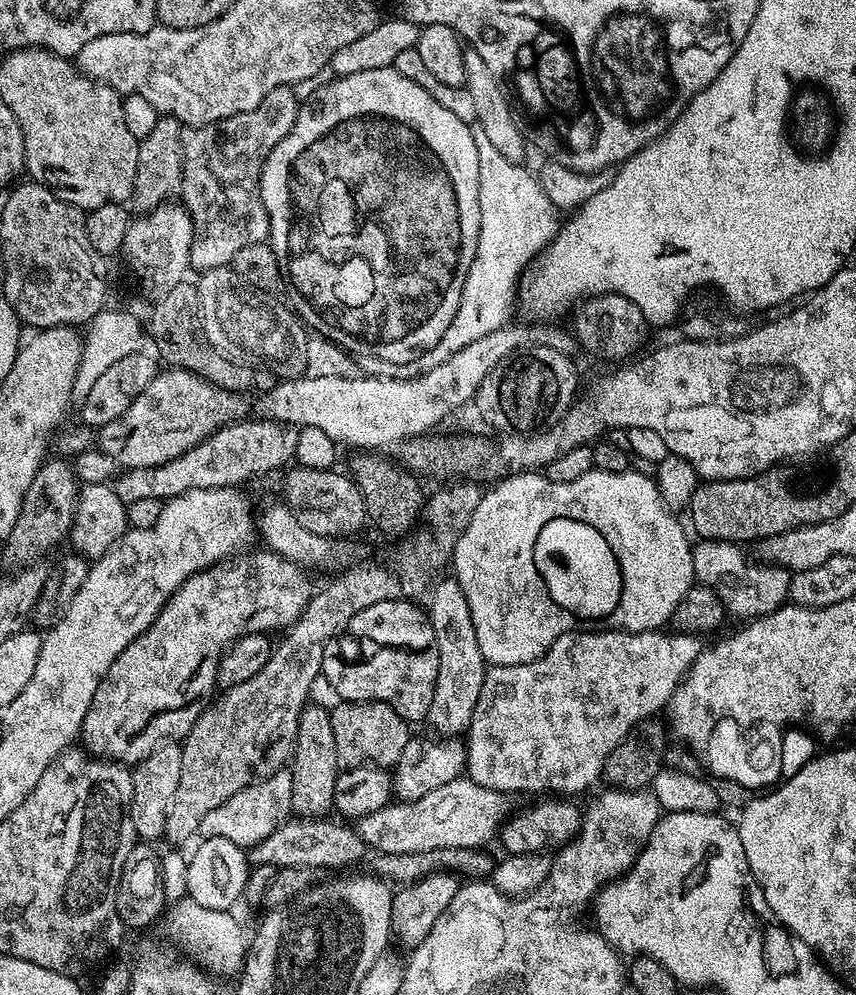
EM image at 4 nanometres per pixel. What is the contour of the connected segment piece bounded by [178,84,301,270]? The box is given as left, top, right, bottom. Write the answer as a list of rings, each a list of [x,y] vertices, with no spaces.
[[[292,85],[274,86],[254,106],[254,110],[222,118],[218,122],[203,124],[200,128],[188,128],[181,138],[184,168],[181,170],[179,199],[193,222],[193,244],[190,250],[191,267],[196,270],[223,268],[231,265],[234,254],[245,246],[265,243],[268,235],[268,215],[260,193],[260,179],[270,150],[278,146],[297,122],[301,103],[297,100]]]

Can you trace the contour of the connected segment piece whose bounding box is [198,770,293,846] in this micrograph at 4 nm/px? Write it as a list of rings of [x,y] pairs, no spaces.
[[[281,770],[267,780],[246,786],[234,794],[234,798],[226,798],[222,806],[210,810],[210,814],[202,818],[198,832],[204,838],[230,838],[235,844],[251,846],[262,838],[270,838],[276,827],[292,815],[292,773]]]

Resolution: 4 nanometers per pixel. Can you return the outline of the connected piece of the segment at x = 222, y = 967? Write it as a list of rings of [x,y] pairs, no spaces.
[[[190,898],[183,899],[173,906],[170,916],[172,936],[180,943],[179,951],[209,973],[221,972],[224,976],[235,977],[248,955],[249,933],[244,933],[243,926],[231,916],[231,911],[198,906],[198,902]]]

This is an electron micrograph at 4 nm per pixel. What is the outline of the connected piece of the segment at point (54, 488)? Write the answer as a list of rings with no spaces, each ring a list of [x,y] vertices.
[[[45,459],[38,474],[34,474],[34,482],[30,482],[26,498],[22,498],[18,522],[14,522],[14,530],[8,536],[6,551],[16,560],[34,559],[72,531],[76,500],[80,497],[82,485],[76,478],[75,467],[67,459],[52,459]]]

